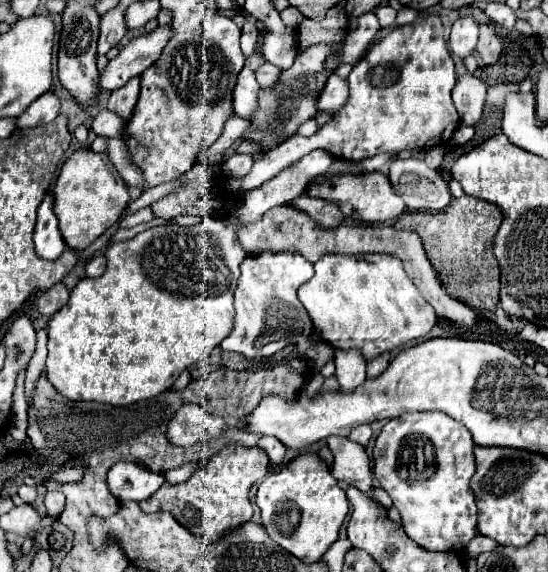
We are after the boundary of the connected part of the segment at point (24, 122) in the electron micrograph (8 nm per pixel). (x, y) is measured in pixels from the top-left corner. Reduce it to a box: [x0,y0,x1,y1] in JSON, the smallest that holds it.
[17,92,61,128]

